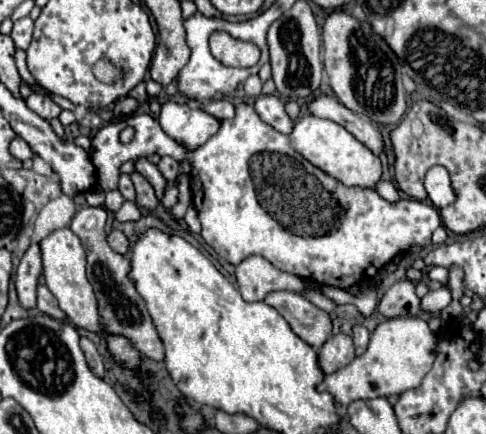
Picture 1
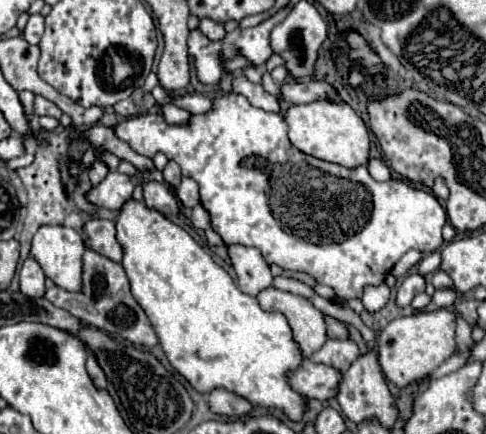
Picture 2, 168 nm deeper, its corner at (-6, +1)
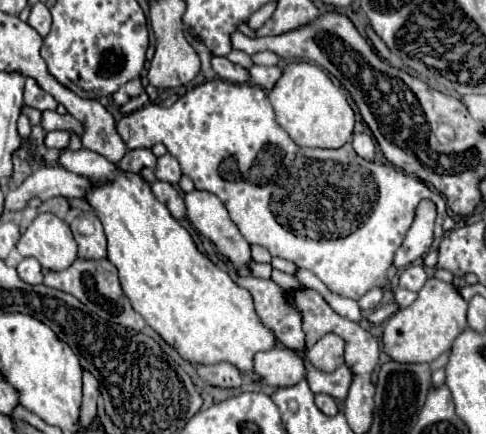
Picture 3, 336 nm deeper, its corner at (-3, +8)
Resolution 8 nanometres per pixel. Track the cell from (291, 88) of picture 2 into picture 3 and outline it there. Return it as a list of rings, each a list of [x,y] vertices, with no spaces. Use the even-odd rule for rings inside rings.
[[[251,66],[249,68],[249,80],[251,84],[257,84],[265,90],[271,90],[275,86],[275,80],[279,80],[279,66]]]

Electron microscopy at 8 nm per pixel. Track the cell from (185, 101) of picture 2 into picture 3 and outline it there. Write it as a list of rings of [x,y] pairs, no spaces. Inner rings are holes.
[[[143,92],[140,96],[131,99],[125,105],[120,106],[120,110],[124,114],[131,113],[141,107],[143,107],[146,102],[148,102],[149,96]]]

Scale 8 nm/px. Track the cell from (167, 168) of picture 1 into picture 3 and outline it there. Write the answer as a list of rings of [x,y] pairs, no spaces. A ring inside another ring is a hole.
[[[165,154],[165,156],[157,158],[155,176],[157,176],[157,180],[163,180],[163,182],[169,182],[169,184],[177,186],[179,178],[181,178],[183,174],[181,174],[179,162],[177,162],[177,160],[175,160],[171,154]]]

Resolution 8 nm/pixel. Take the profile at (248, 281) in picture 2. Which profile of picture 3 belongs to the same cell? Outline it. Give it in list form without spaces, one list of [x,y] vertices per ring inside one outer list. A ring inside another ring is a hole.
[[[191,190],[191,192],[185,194],[185,206],[187,206],[187,218],[193,222],[193,226],[195,226],[203,236],[207,236],[207,238],[217,246],[217,250],[219,250],[223,256],[227,256],[227,258],[235,264],[239,276],[249,276],[247,262],[251,260],[251,248],[249,248],[247,240],[243,240],[243,236],[241,236],[241,232],[237,230],[237,226],[231,222],[229,214],[227,214],[227,210],[225,210],[225,206],[223,206],[223,202],[221,202],[215,194],[211,194],[211,192],[207,192],[207,190]]]

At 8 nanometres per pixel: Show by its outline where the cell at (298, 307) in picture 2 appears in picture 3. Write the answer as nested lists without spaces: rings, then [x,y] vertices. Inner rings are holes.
[[[239,276],[235,282],[249,290],[259,320],[275,334],[281,344],[293,350],[305,350],[305,332],[301,328],[299,310],[285,304],[285,290],[281,286],[277,286],[273,280],[255,276]]]

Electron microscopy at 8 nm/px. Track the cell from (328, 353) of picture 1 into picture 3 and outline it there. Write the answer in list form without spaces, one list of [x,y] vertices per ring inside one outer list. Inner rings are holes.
[[[325,334],[311,348],[311,364],[321,372],[333,372],[343,364],[343,346],[345,342],[335,334]]]

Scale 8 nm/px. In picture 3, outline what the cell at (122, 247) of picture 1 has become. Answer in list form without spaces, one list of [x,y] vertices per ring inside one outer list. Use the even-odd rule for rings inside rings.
[[[85,212],[71,222],[73,238],[79,246],[77,258],[85,260],[99,260],[107,256],[107,238],[99,218],[93,212]]]

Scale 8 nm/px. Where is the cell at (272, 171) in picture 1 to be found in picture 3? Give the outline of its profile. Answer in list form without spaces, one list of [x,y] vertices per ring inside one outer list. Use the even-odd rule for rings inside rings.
[[[215,78],[191,88],[171,108],[149,104],[141,110],[125,114],[117,122],[117,132],[129,150],[151,148],[157,142],[165,144],[169,154],[179,160],[183,174],[193,180],[195,188],[213,192],[221,198],[229,218],[237,224],[239,232],[249,244],[265,246],[271,256],[285,258],[299,268],[311,270],[333,294],[359,300],[371,288],[389,288],[393,290],[399,308],[407,308],[415,302],[415,292],[393,286],[387,280],[387,268],[391,266],[391,258],[401,246],[405,232],[415,218],[415,208],[423,198],[431,198],[437,204],[435,240],[439,242],[443,238],[443,214],[447,216],[443,196],[431,190],[419,178],[413,178],[391,164],[363,160],[349,142],[335,150],[297,146],[275,122],[271,102],[263,88],[249,82],[233,84]]]

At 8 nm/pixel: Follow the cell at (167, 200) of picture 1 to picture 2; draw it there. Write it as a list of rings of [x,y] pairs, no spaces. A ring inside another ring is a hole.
[[[144,171],[142,177],[134,177],[130,179],[128,175],[122,175],[122,173],[108,173],[106,179],[98,185],[98,187],[92,187],[92,191],[88,193],[88,199],[92,203],[96,203],[98,207],[106,207],[106,209],[120,209],[130,197],[132,197],[132,191],[136,187],[136,183],[142,183],[146,179],[154,179],[158,183],[164,183],[172,193],[176,191],[172,185],[168,185],[162,177],[160,171]]]

